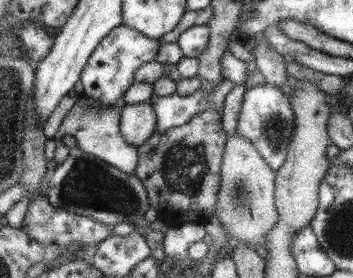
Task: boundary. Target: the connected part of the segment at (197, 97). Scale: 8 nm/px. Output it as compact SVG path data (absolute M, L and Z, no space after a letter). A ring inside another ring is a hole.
M224 79L218 86L214 86L210 94L199 89L189 96L177 96L174 93L164 97L152 95L150 103L156 115L156 132L162 134L165 130L185 125L197 114L205 112L207 108L219 112L226 95L234 86L232 82Z

